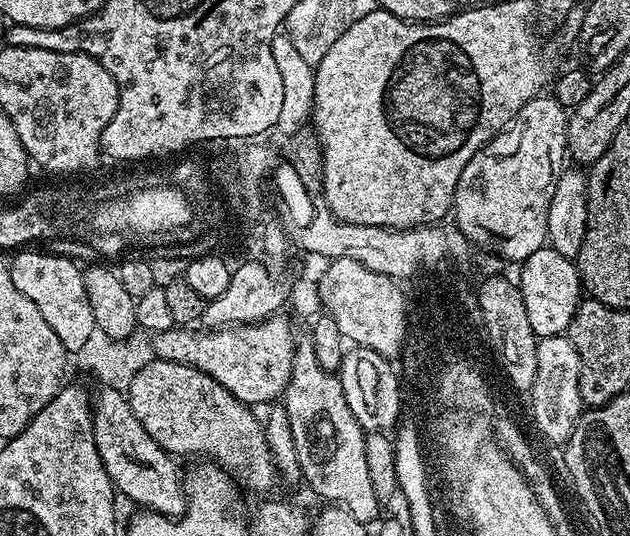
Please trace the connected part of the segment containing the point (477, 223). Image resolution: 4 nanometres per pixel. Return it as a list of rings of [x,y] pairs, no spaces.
[[[552,94],[535,96],[495,138],[487,144],[470,162],[458,178],[456,193],[452,199],[451,215],[456,215],[455,227],[468,240],[469,245],[489,248],[504,260],[522,262],[534,254],[534,250],[545,247],[548,242],[546,230],[546,210],[548,197],[554,184],[552,172],[552,151],[556,143],[568,135],[569,113],[557,102]]]

